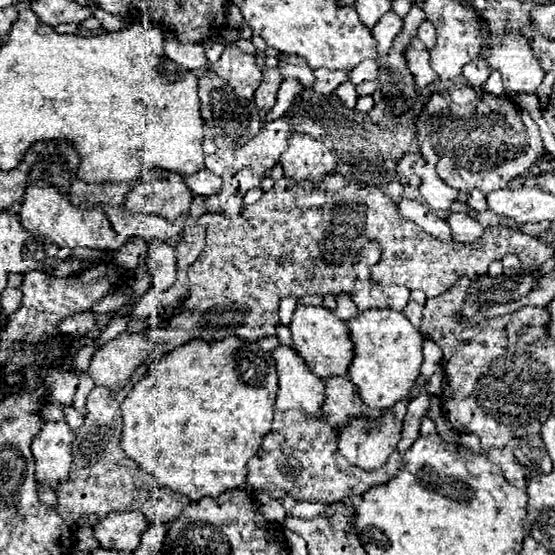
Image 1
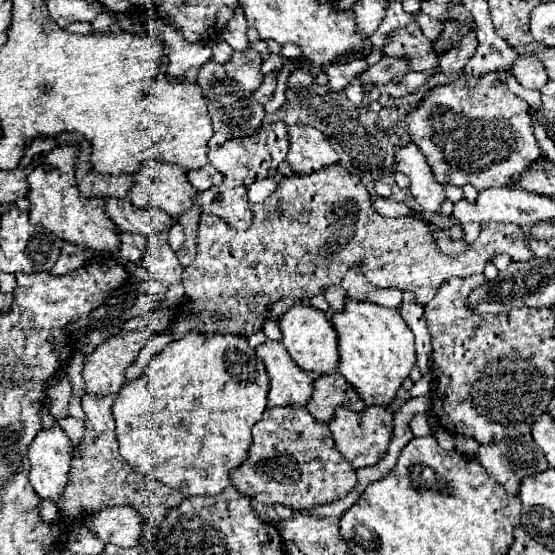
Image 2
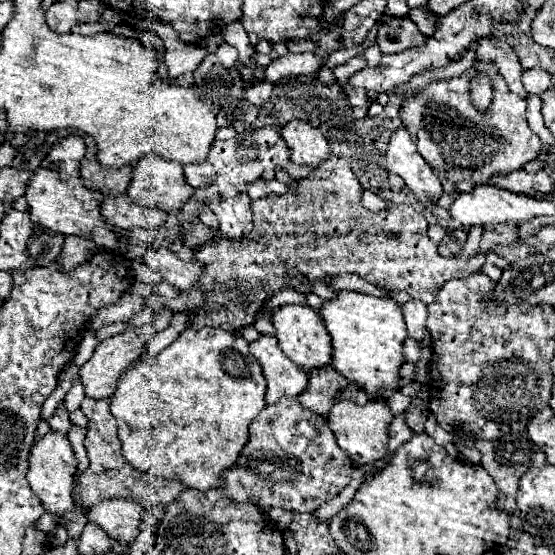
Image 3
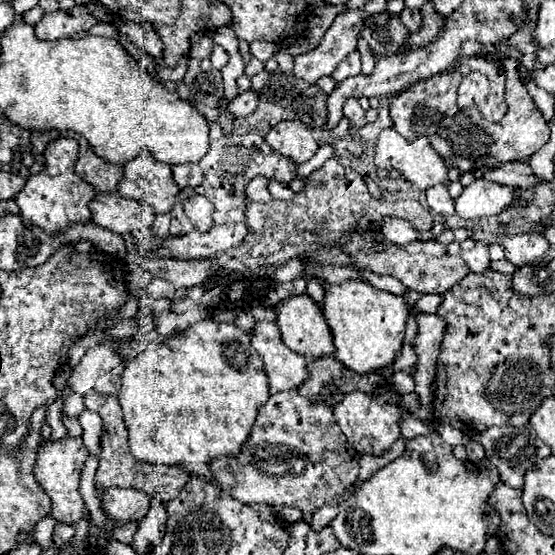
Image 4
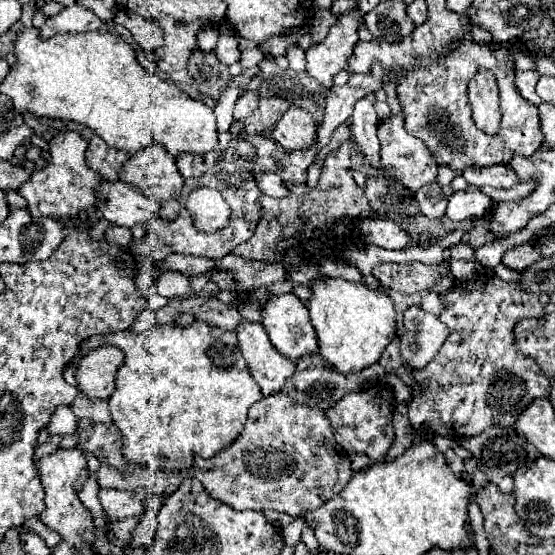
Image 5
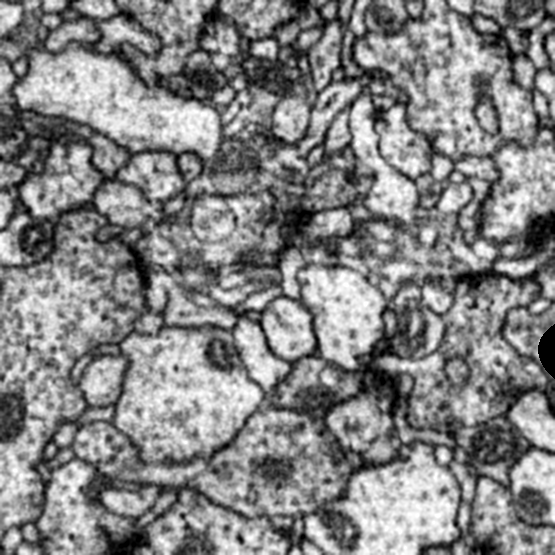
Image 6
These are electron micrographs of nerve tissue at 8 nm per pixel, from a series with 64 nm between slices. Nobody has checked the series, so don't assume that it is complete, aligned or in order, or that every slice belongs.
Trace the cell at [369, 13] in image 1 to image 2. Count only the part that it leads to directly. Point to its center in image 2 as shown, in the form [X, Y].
[370, 12]

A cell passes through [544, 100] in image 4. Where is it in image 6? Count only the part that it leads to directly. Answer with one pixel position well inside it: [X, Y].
[524, 71]

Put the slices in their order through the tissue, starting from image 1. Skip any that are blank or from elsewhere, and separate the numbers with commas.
1, 2, 3, 4, 5, 6

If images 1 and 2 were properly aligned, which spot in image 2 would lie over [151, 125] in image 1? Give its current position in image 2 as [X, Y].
[156, 123]

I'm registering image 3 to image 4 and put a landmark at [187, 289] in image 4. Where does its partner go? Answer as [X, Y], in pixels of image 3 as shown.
[194, 284]

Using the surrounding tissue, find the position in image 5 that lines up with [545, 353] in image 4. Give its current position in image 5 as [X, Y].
[538, 358]

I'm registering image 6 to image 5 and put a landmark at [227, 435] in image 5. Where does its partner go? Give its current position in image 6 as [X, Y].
[230, 440]

